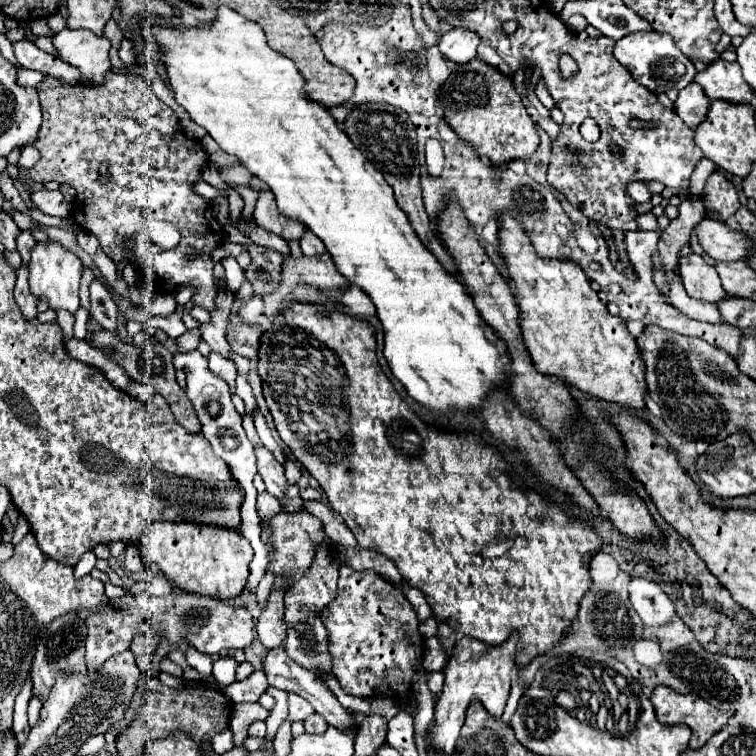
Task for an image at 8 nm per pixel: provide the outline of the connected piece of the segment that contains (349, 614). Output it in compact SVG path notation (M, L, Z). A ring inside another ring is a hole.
M341 566L339 570L339 592L337 598L327 604L321 616L329 638L331 638L331 654L333 654L333 672L341 684L341 688L357 698L373 698L387 696L397 702L407 702L415 694L415 676L417 668L423 662L423 636L419 634L417 614L405 594L385 582L375 572L357 572L351 566Z

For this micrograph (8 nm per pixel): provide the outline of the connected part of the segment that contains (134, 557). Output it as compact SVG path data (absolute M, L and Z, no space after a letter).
M137 548L125 550L125 570L129 570L131 574L145 572L145 564L143 564L141 554L139 554L139 550L137 550Z

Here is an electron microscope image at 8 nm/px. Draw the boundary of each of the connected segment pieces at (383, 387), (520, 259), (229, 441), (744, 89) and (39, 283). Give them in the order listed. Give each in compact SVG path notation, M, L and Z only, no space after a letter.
M293 304L291 308L283 310L285 326L277 332L265 332L261 338L261 350L259 350L259 364L257 372L263 380L263 394L269 406L269 412L275 420L275 428L281 436L281 440L289 446L291 454L305 466L305 470L321 484L325 490L331 508L343 518L343 522L349 526L349 530L359 540L359 546L367 550L377 550L379 554L387 556L395 562L399 574L403 580L419 588L427 604L431 606L437 623L447 622L453 626L453 630L465 636L471 636L475 640L487 642L487 644L503 644L513 632L519 636L517 644L517 668L523 670L533 658L553 650L563 642L567 636L569 624L577 618L579 602L585 592L589 592L591 586L591 574L589 564L593 560L595 550L601 550L601 538L583 522L563 514L559 508L553 508L549 502L545 502L541 496L527 492L527 490L515 490L517 486L511 482L507 470L507 464L503 458L487 444L477 440L475 436L457 436L447 432L435 432L435 430L423 430L425 424L415 416L415 412L399 398L389 378L383 374L377 354L375 354L375 334L373 326L365 320L357 320L343 312L321 312L317 306L305 306L305 304Z
M511 216L501 218L499 242L513 290L517 290L523 340L537 372L555 376L599 400L643 410L649 390L637 340L629 334L623 318L609 314L585 272L575 262L539 258L521 224Z
M191 350L187 354L179 354L179 360L173 360L173 364L175 364L175 368L185 370L185 374L187 374L187 398L193 402L193 406L197 410L197 416L199 416L199 420L203 424L203 428L201 428L203 436L211 442L215 456L219 456L219 458L223 458L227 462L233 478L245 490L245 500L243 500L243 506L241 506L241 518L243 518L241 534L251 542L251 546L255 550L255 558L253 558L251 568L249 568L251 574L249 574L249 580L247 580L247 590L255 592L259 580L265 576L265 568L269 564L269 554L267 554L267 548L265 548L265 544L261 540L261 526L259 526L261 520L259 520L257 508L255 508L257 490L253 486L253 476L257 474L257 464L255 464L253 444L245 436L245 430L241 426L241 416L239 416L239 412L235 410L233 402L231 402L231 392L229 392L227 382L223 378L215 376L207 368L207 358L199 350Z
M715 60L705 70L697 72L695 80L709 100L729 100L729 102L751 102L753 90L745 84L741 68L737 62Z
M57 242L37 244L31 250L29 286L31 286L31 292L39 300L45 300L51 310L63 310L65 308L71 314L75 314L81 308L81 304L79 304L79 282L81 282L81 274L83 274L81 260L73 252L65 250Z

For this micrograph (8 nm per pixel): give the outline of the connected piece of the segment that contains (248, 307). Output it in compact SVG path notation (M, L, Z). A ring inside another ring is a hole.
M253 296L239 312L247 324L259 324L259 318L263 316L263 300L259 296Z

